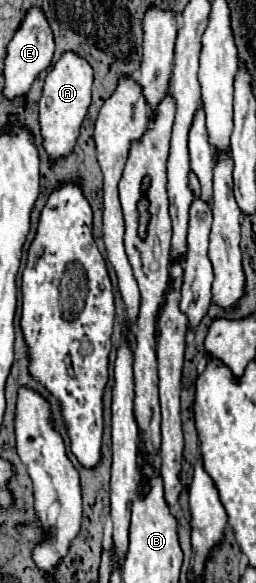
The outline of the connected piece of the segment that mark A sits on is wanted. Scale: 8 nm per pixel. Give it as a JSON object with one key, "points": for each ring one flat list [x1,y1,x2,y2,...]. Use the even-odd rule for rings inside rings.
{"points":[[65,52,45,78,43,96,39,100,39,124,43,136,43,148,51,160,67,158,79,138,81,122,91,104,91,82,93,70,85,58,79,58,73,52]]}

